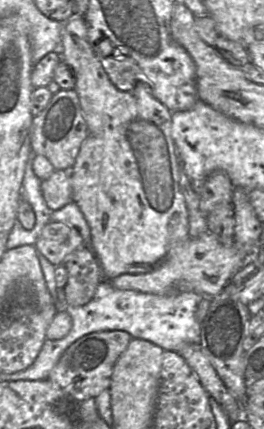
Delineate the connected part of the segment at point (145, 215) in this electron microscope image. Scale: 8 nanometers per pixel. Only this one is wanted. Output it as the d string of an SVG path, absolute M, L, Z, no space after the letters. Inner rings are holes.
M85 16L72 17L63 23L61 37L62 41L58 51L61 54L62 62L65 62L75 75L76 85L74 90L79 97L80 106L87 123L87 136L80 147L75 164L69 172L71 178L72 201L78 205L90 228L90 248L100 264L102 276L108 281L121 274L144 274L152 272L163 265L171 257L175 249L189 237L189 214L180 187L181 162L171 135L172 112L151 94L148 87L138 86L130 92L124 92L117 89L111 82L99 58L88 42Z

